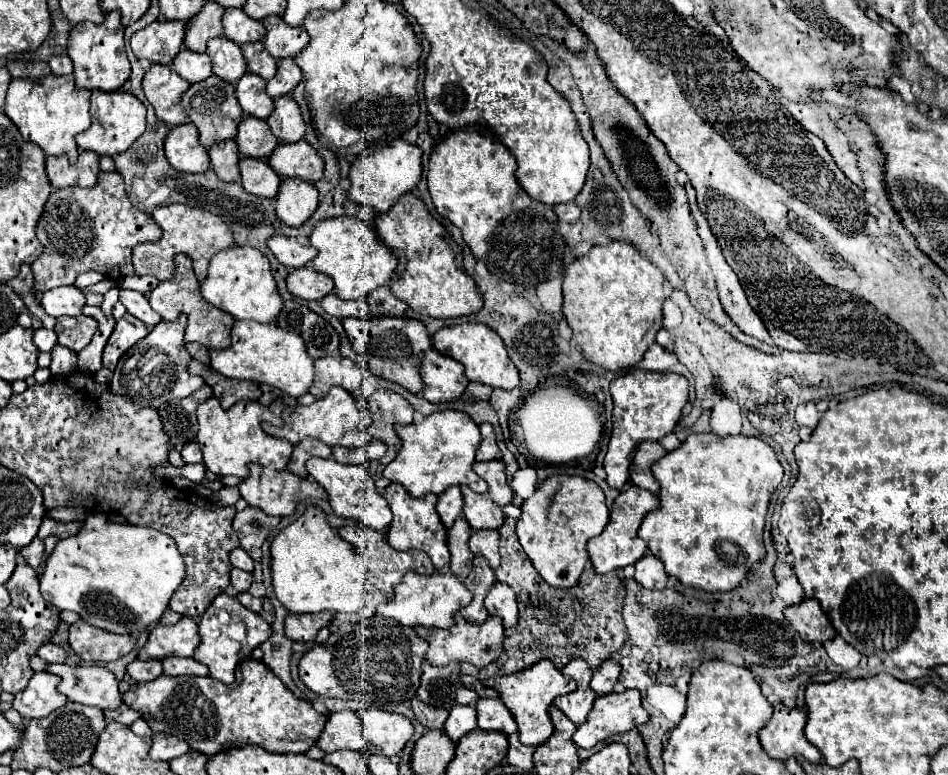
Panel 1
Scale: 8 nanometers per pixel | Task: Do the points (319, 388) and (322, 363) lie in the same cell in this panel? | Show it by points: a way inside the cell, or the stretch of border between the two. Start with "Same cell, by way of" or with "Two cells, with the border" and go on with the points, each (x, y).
Same cell, by way of (325, 376)

